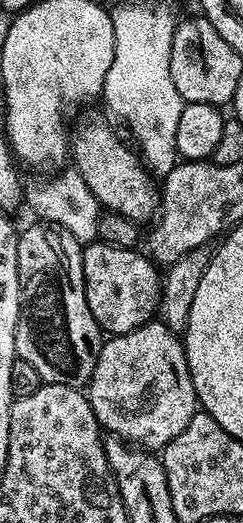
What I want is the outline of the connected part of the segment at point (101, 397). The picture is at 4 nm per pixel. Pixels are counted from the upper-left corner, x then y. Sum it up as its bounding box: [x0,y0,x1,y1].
[85,319,197,451]

